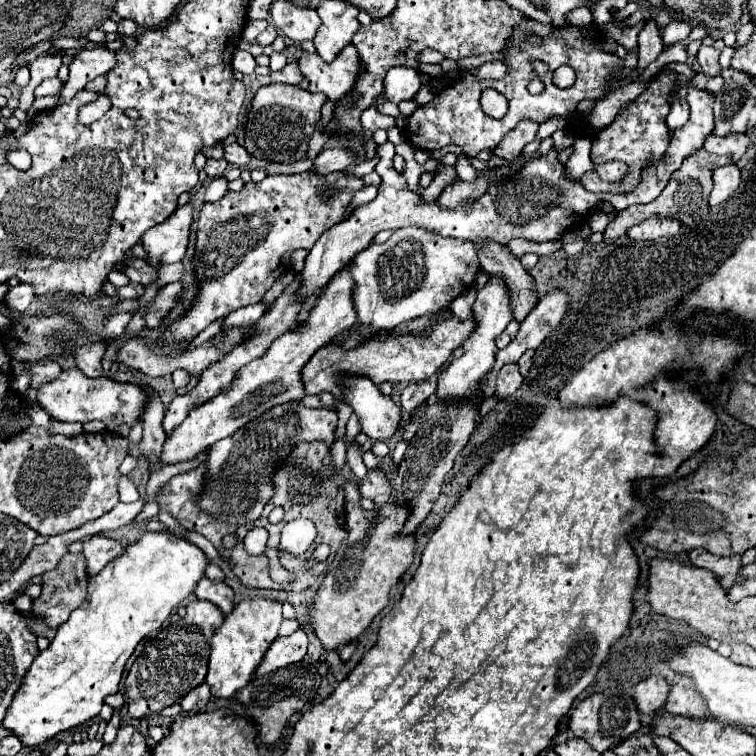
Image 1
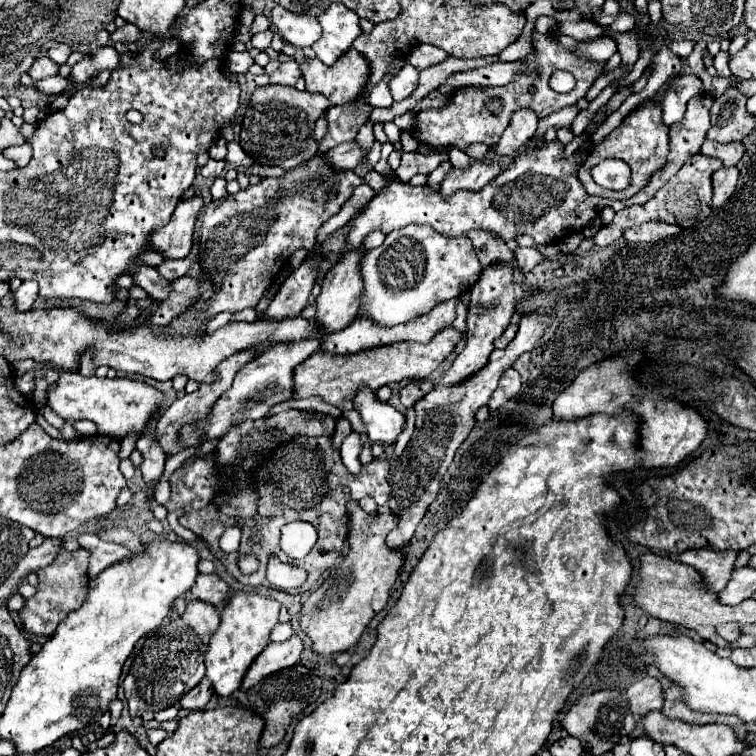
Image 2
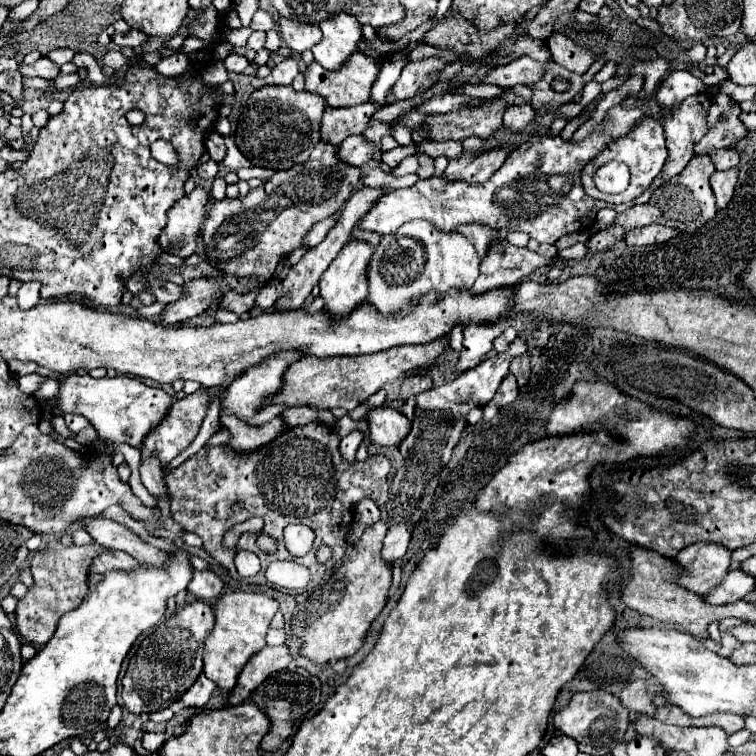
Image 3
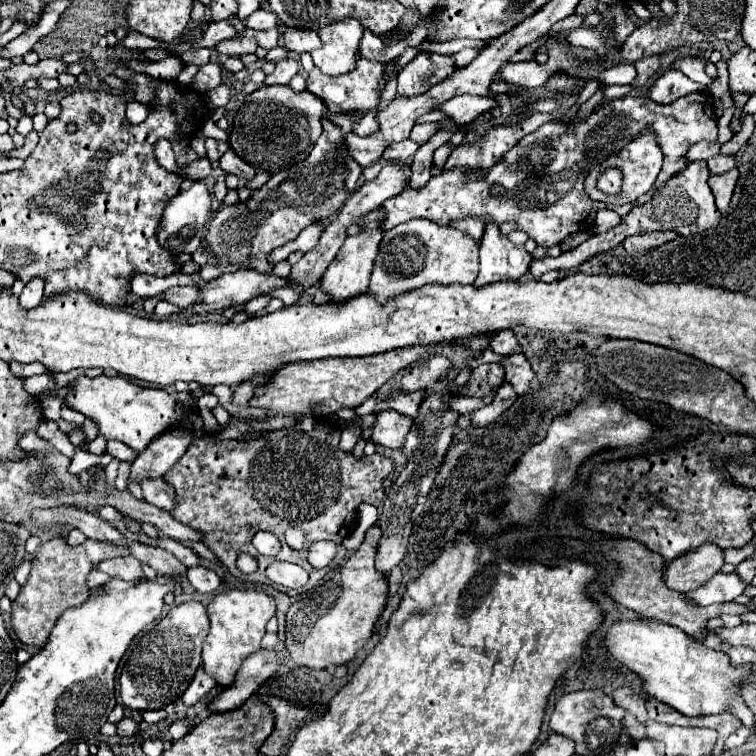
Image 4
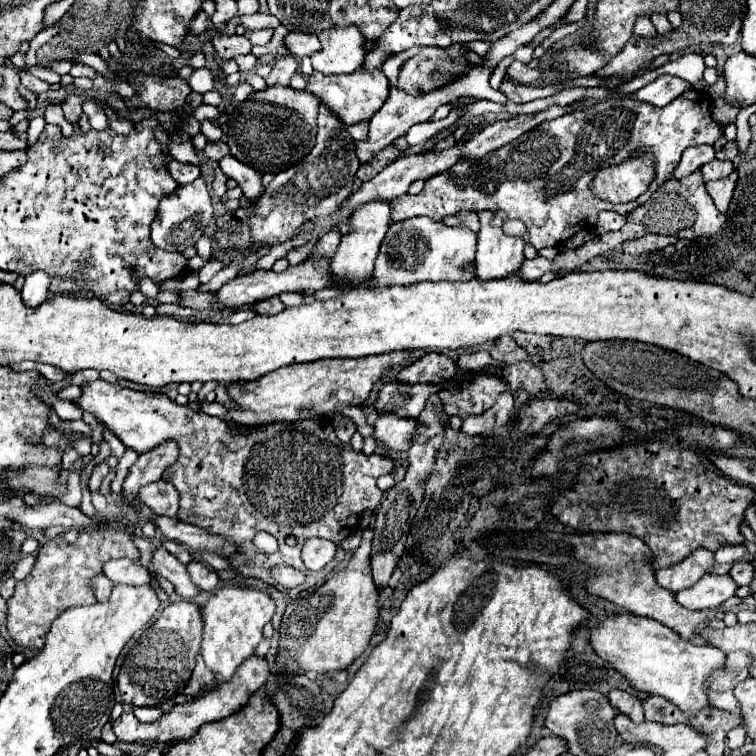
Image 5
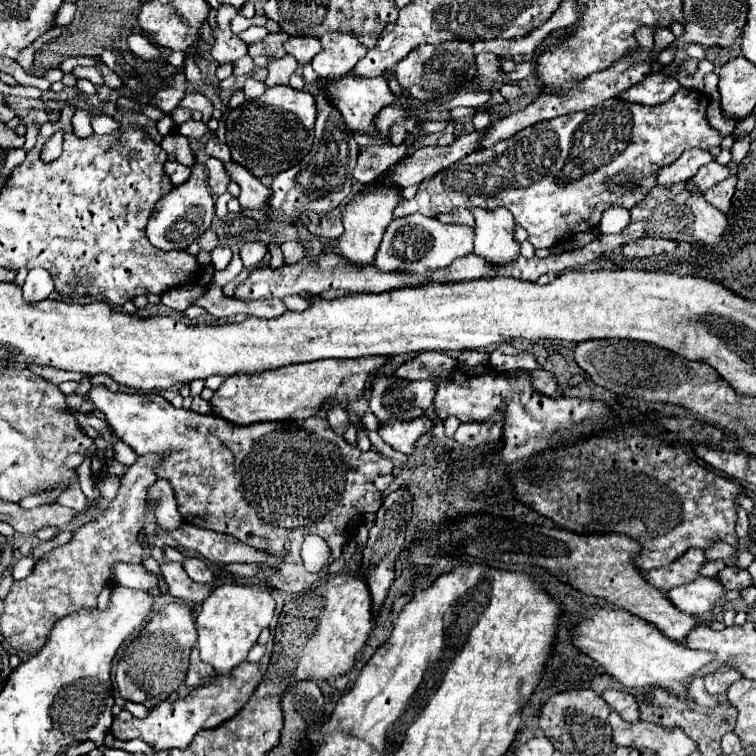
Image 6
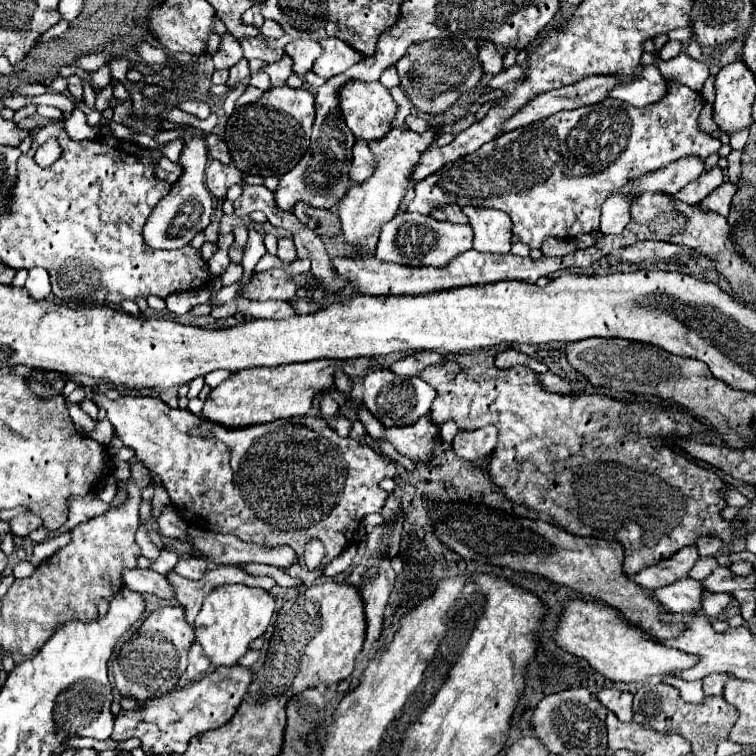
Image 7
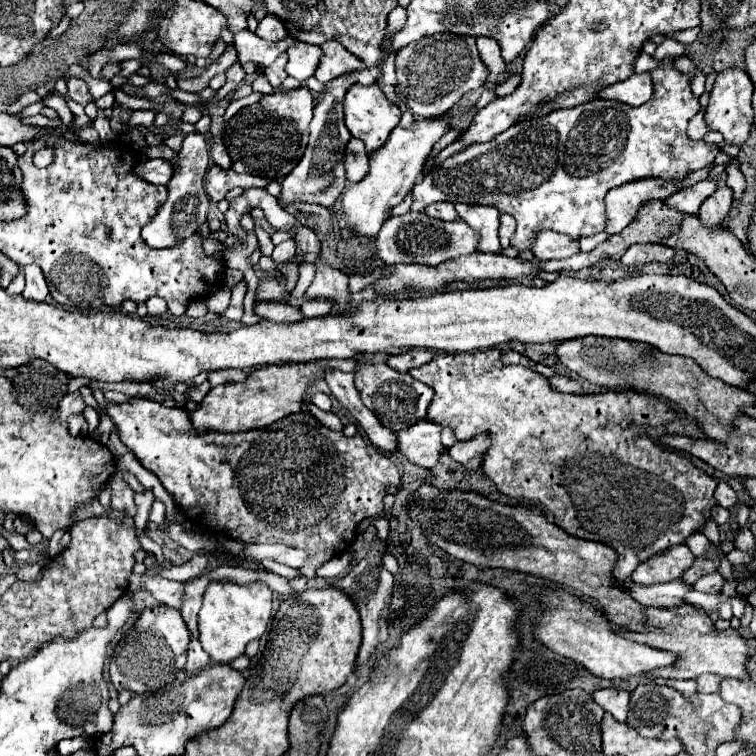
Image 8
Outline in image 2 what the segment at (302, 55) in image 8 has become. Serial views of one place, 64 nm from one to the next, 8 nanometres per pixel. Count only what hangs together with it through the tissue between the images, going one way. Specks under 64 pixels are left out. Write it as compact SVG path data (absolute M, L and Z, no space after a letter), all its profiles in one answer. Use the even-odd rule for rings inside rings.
M274 6L270 20L274 28L280 32L280 36L296 48L312 46L314 40L322 36L322 28L316 16L298 16L294 12L286 12L284 8Z

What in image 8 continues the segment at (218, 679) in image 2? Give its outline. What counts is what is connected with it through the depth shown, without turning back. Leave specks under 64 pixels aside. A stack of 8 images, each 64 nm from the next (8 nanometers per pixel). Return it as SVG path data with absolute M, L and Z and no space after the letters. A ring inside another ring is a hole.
M210 580L200 616L198 616L198 630L200 630L200 644L210 654L212 662L230 664L234 658L244 654L244 648L250 640L256 640L264 634L268 620L272 616L272 590L266 584L232 584L224 580Z

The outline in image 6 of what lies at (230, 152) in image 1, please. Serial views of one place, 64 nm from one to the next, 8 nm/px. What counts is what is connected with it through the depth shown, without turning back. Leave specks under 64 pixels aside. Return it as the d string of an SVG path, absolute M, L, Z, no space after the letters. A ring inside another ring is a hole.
M199 93L186 94L180 102L179 107L187 108L193 112L201 112L203 115L202 121L205 124L212 118L214 109L212 103L204 95ZM228 162L226 164L226 170L230 172L232 180L242 190L240 196L238 196L238 202L240 202L240 208L242 210L264 210L264 212L270 210L270 204L268 204L268 200L272 196L272 190L270 188L266 188L254 174L250 174L240 164Z

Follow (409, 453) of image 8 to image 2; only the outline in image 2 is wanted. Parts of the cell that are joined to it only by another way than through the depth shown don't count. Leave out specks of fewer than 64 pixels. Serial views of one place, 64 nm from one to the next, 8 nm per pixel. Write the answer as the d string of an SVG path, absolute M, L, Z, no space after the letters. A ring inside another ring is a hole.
M362 392L362 396L354 396L354 408L360 412L366 434L372 442L394 444L404 430L404 414L386 402L378 402L376 394L370 396L370 392Z

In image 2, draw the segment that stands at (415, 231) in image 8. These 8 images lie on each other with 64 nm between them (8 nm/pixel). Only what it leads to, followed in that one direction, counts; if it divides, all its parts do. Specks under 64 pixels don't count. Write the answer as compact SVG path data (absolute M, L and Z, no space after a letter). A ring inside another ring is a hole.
M408 224L390 232L382 246L364 254L362 312L368 312L382 326L402 324L414 316L422 316L438 302L466 294L480 272L482 266L466 236L446 238L430 226Z

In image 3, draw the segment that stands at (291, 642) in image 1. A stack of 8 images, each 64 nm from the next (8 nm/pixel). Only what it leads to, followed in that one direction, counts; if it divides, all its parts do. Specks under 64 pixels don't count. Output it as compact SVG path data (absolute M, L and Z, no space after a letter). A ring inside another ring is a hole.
M264 646L242 668L238 682L226 700L226 706L242 704L272 672L286 668L290 664L290 660L292 658L290 658L288 646Z

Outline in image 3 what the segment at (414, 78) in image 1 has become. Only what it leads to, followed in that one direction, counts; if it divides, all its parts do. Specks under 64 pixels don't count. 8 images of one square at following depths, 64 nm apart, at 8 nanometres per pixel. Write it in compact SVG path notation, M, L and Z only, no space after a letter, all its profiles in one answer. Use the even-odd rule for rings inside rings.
M432 56L418 62L408 62L398 78L398 82L392 86L392 92L398 100L408 100L416 96L420 90L430 88L438 82L438 74L446 68L446 60Z

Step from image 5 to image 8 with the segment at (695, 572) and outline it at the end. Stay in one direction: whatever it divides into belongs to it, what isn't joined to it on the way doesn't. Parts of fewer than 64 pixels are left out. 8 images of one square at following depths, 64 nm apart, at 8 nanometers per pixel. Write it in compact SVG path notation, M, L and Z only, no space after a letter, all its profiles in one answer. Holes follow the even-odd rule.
M672 546L666 548L660 554L654 554L652 558L648 558L646 562L642 562L634 572L632 572L632 580L638 584L662 584L662 582L670 582L676 580L684 574L684 570L688 570L694 562L692 552L684 546Z

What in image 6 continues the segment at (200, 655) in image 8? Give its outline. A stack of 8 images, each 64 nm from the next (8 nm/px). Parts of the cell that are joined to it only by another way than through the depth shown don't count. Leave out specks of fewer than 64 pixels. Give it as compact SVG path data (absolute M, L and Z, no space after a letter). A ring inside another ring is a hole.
M194 646L192 652L190 652L190 668L188 668L188 676L186 676L186 686L196 688L198 684L204 684L212 676L214 676L214 670L210 668L210 664L200 660L198 646Z

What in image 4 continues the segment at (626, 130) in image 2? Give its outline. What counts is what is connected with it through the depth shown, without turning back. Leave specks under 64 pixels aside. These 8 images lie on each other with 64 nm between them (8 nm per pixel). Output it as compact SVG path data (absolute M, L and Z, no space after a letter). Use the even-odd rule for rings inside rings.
M642 132L642 136L638 136L638 138L634 138L634 142L626 144L626 148L622 148L622 152L610 156L606 164L596 166L586 176L584 186L586 186L586 192L588 192L588 196L592 200L600 200L600 202L608 202L608 204L628 204L628 202L634 202L638 196L646 194L652 188L652 184L654 184L654 180L656 180L656 176L660 172L660 166L662 166L662 152L658 150L658 142L654 140L654 132ZM608 168L620 168L620 172L622 172L622 190L618 194L602 196L602 190L598 190L596 180Z

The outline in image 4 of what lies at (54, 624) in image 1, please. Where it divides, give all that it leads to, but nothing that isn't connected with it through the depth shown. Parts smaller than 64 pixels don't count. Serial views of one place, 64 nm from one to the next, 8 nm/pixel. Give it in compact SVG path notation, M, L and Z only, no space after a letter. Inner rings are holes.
M60 536L50 538L36 550L36 556L32 558L30 578L20 588L18 598L12 602L12 630L24 646L42 648L52 632L54 622L62 616L62 612L70 606L80 606L88 600L90 590L86 586L86 576L96 568L96 564L104 560L102 548L112 548L112 558L130 554L130 548L126 546L116 546L90 538L78 546L68 546L66 540Z

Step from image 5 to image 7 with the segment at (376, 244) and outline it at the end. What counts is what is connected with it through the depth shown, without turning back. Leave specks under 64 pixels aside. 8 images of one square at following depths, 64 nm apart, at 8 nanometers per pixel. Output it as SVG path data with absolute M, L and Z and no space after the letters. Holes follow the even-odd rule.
M432 124L422 134L402 130L402 128L392 128L382 140L368 143L374 154L376 170L362 184L350 186L346 196L340 200L340 208L338 208L346 244L356 246L358 250L374 250L376 248L378 232L380 232L382 224L386 224L398 212L398 206L404 200L406 188L410 186L410 174L412 174L414 166L418 164L422 152L428 150L430 144L434 142L436 132L440 132L440 126L436 126L436 124Z

